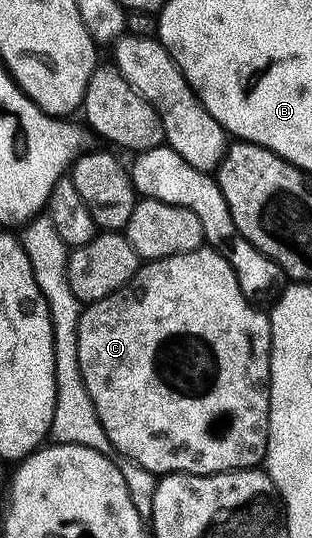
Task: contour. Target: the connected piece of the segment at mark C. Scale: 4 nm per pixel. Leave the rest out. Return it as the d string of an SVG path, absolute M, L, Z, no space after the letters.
M203 245L199 247L197 251L189 251L188 253L180 253L172 257L152 259L143 262L135 275L131 277L123 287L119 288L118 291L104 296L103 299L87 302L85 306L83 306L80 325L78 326L78 360L80 361L80 373L82 374L84 385L88 389L88 397L92 397L92 405L96 409L98 420L106 434L106 442L111 448L114 446L115 449L126 458L126 461L135 463L136 465L144 465L144 469L154 472L154 474L159 477L163 475L173 475L175 473L185 473L187 475L217 475L219 471L254 469L265 460L266 438L270 432L270 316L265 310L261 311L260 308L253 307L250 303L253 302L251 302L248 296L240 289L240 281L232 269L232 265L228 265L228 261L219 251Z

